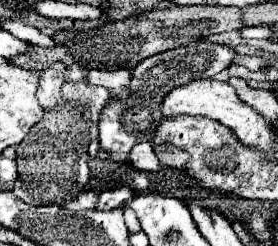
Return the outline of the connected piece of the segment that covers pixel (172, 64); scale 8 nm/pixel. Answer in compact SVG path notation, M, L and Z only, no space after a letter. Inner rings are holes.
M194 42L194 44L180 46L180 48L168 50L164 54L156 54L156 56L150 56L150 58L142 60L132 70L132 81L129 85L132 94L124 100L110 98L108 104L100 112L100 120L98 120L100 146L104 150L110 150L114 162L126 162L134 144L154 138L154 130L158 128L158 122L162 120L162 112L160 112L162 98L172 88L182 86L182 84L192 82L192 80L216 76L218 72L228 68L228 64L234 56L236 56L236 52L228 46Z

